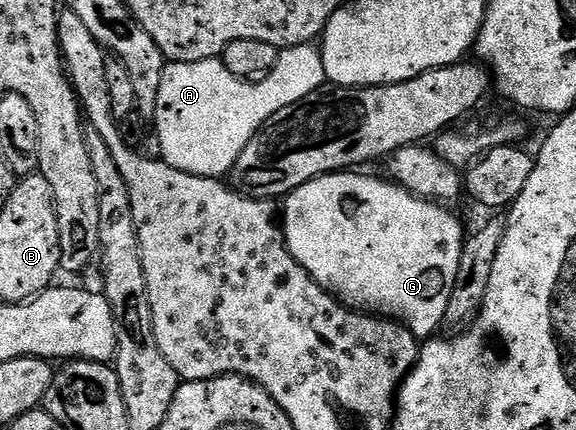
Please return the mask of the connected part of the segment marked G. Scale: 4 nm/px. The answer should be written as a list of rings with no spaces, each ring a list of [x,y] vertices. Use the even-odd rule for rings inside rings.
[[[365,171],[328,173],[303,183],[284,198],[285,242],[294,259],[342,305],[406,325],[419,339],[429,339],[445,325],[451,287],[459,275],[459,259],[467,229],[444,204],[416,197],[392,180],[368,177]]]

